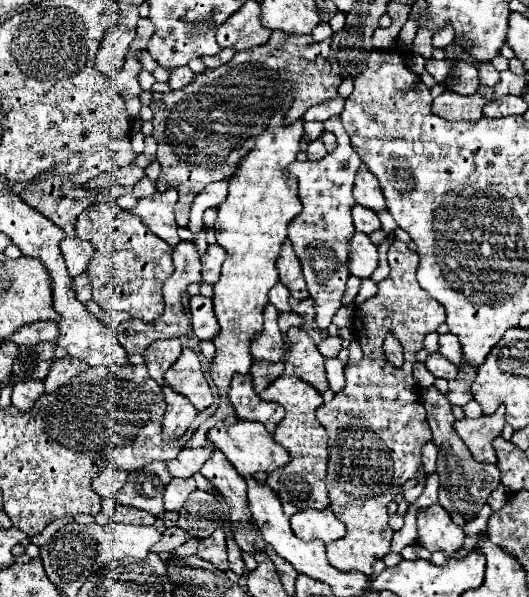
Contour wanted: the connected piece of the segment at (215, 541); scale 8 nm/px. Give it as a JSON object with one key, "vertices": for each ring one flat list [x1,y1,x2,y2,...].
{"vertices":[[215,530,209,538,199,540,197,556,201,560,211,562,219,570,227,570,227,544,225,544,225,534,223,530]]}

